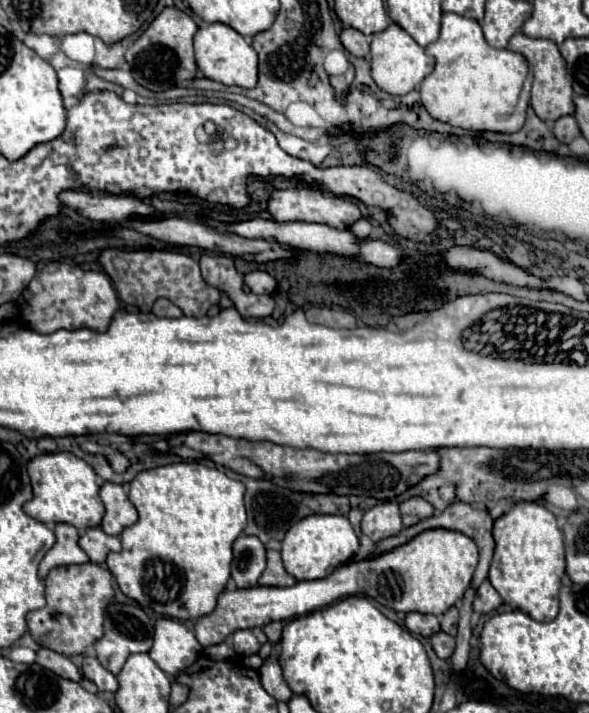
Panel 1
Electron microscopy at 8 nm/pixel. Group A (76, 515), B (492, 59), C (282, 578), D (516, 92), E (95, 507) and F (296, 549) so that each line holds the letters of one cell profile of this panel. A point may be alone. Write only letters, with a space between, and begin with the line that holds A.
A E
B D
C
F

